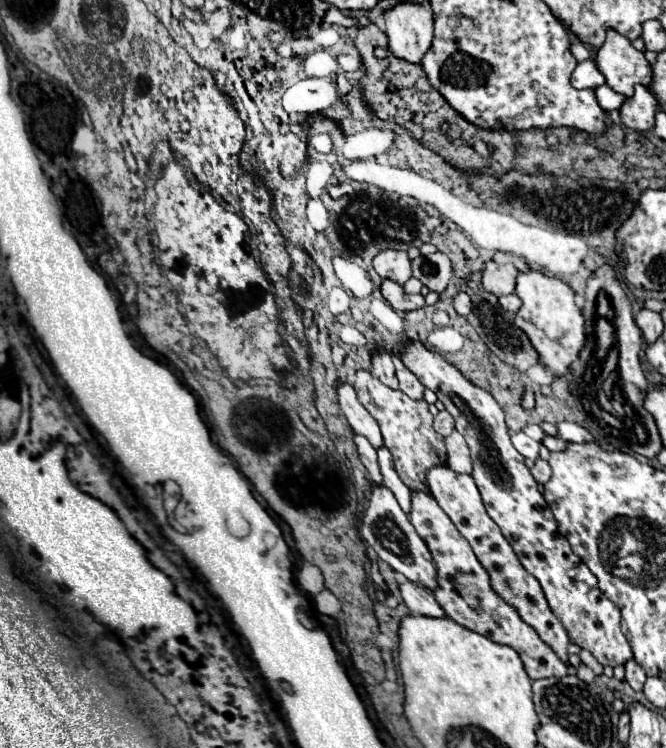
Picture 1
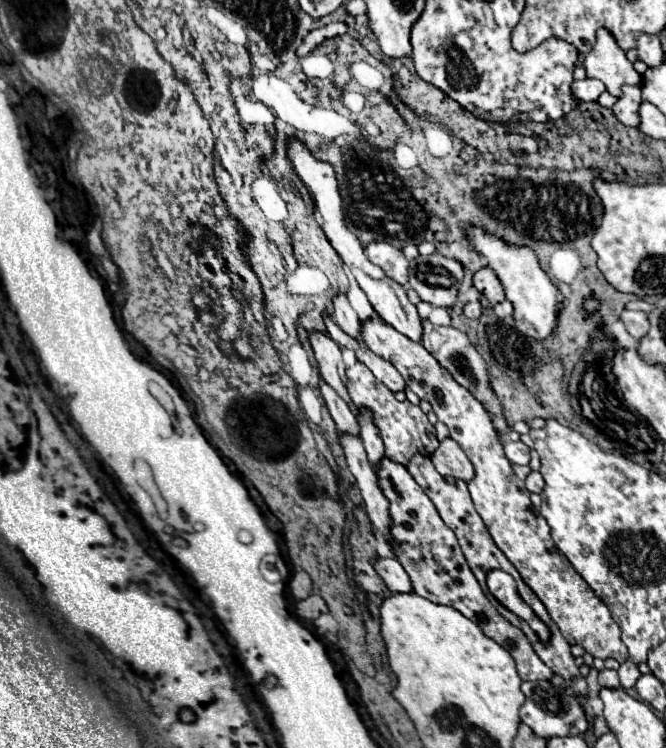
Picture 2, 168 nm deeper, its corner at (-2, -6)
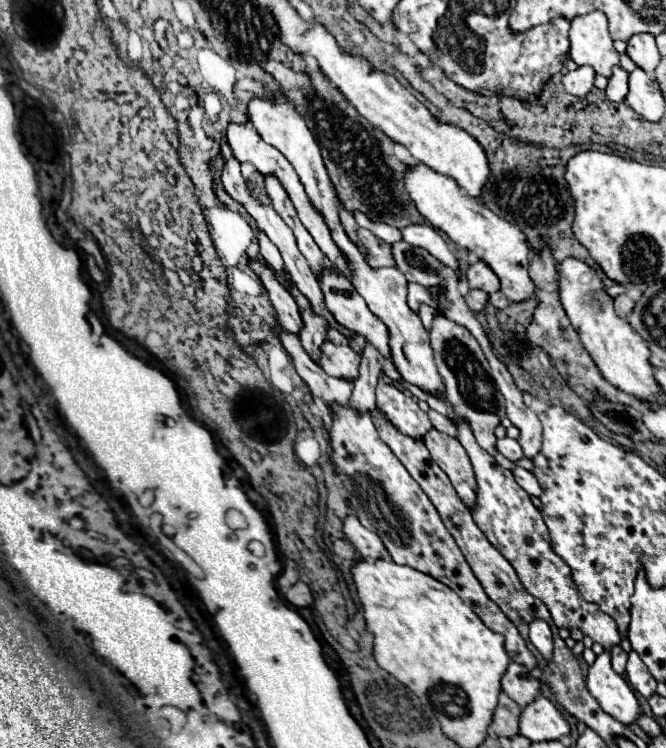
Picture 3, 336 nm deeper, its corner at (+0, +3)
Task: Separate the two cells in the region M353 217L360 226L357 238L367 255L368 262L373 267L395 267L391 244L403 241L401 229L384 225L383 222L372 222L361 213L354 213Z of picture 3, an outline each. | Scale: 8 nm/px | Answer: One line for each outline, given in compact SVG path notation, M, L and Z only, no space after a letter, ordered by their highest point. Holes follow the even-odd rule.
M354 213L353 217L356 219L360 227L371 230L378 238L388 242L388 244L396 244L396 242L403 241L401 229L393 228L392 226L384 225L383 222L372 222L367 216L361 213Z
M360 227L360 230L357 231L357 238L367 255L368 262L373 267L396 266L392 246L388 242L384 242L371 230L363 227Z

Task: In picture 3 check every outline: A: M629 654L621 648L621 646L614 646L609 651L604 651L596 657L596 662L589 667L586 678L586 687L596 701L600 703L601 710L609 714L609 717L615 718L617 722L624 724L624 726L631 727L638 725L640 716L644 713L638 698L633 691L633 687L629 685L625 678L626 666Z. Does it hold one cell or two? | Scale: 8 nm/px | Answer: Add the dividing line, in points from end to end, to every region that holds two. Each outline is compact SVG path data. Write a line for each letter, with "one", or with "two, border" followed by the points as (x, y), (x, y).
A: two, border (609, 651), (611, 667), (624, 677)

